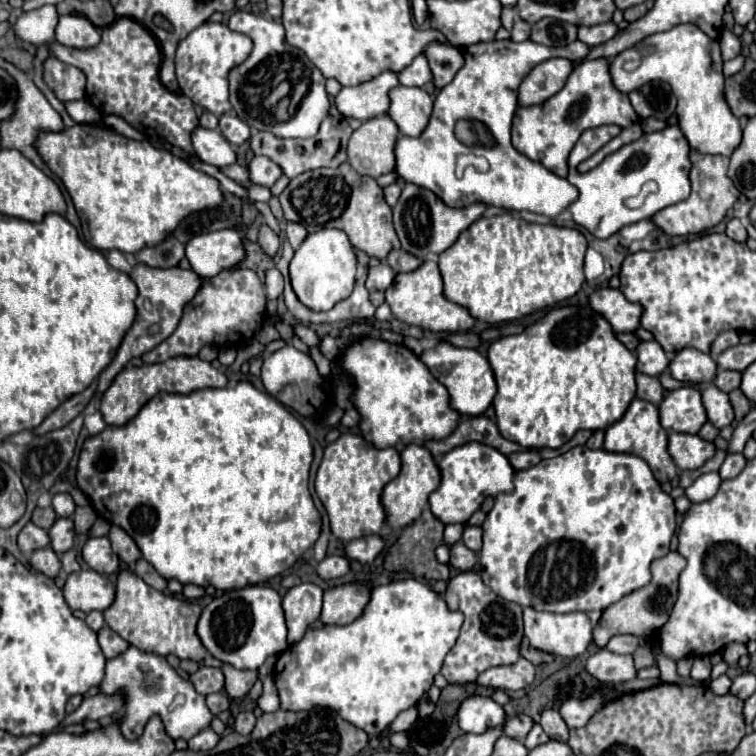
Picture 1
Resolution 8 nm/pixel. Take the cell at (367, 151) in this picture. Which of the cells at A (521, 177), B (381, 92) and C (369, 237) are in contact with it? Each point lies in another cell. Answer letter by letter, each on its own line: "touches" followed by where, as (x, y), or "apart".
A: touches (394, 152)
B: touches (374, 116)
C: touches (359, 172)

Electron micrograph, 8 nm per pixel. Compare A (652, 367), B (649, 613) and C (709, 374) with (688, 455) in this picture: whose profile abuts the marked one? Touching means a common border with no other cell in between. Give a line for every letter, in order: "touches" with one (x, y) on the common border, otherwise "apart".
A: apart
B: apart
C: apart

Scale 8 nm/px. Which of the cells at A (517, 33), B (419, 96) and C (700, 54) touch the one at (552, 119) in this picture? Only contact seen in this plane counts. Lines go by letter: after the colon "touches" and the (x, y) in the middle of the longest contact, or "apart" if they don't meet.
A: apart
B: apart
C: touches (612, 80)

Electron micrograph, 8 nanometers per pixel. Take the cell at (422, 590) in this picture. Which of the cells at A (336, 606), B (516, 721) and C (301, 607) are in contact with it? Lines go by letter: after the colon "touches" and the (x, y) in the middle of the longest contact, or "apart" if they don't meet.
A: touches (357, 618)
B: apart
C: touches (300, 639)

